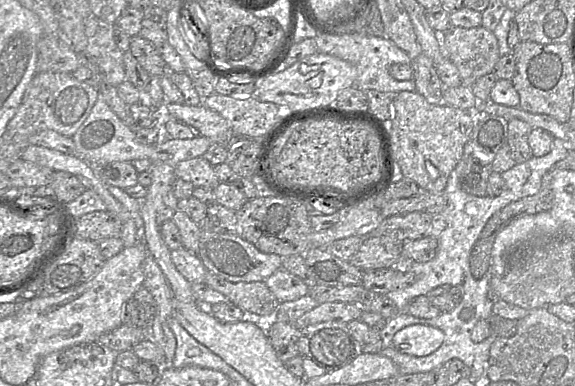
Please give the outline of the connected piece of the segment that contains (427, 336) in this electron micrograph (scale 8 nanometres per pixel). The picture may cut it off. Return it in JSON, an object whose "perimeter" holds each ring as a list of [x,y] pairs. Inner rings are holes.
{"perimeter":[[[414,324],[399,330],[392,339],[392,347],[402,355],[427,356],[444,341],[444,333],[433,326]]]}

